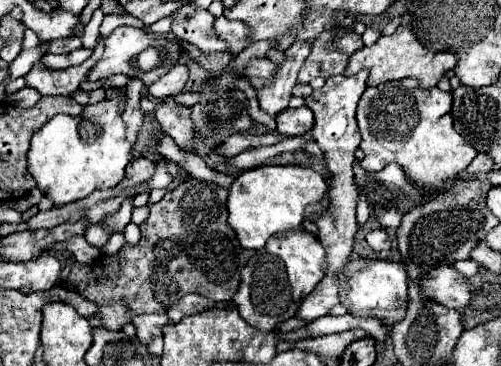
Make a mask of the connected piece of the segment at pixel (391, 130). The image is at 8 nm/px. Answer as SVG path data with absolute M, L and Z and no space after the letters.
M415 79L389 81L377 89L365 89L357 107L357 123L363 137L361 149L365 154L359 165L365 171L381 171L385 165L397 163L411 183L431 193L443 191L477 155L477 151L453 129L449 111L451 93L439 87L419 89Z

